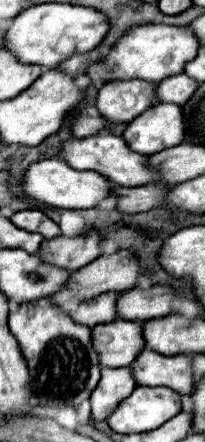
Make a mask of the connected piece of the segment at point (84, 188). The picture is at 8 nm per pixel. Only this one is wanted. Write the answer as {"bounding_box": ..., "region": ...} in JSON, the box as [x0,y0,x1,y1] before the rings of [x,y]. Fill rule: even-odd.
{"bounding_box":[24,158,110,208],"region":[[[48,158],[34,162],[24,176],[24,192],[38,202],[44,202],[54,208],[94,208],[100,200],[110,196],[110,180],[94,170],[74,170],[62,158]],[[64,204],[92,204],[92,206],[64,206]]]}

